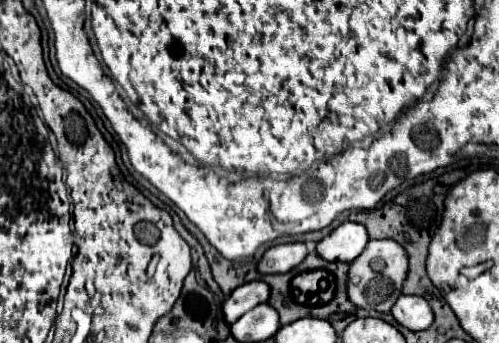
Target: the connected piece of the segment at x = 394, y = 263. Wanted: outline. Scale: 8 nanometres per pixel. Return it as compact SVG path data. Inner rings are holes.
M368 240L362 254L350 262L346 292L354 306L376 312L390 312L390 306L396 302L398 294L402 294L402 282L406 278L408 258L402 246L394 240Z

